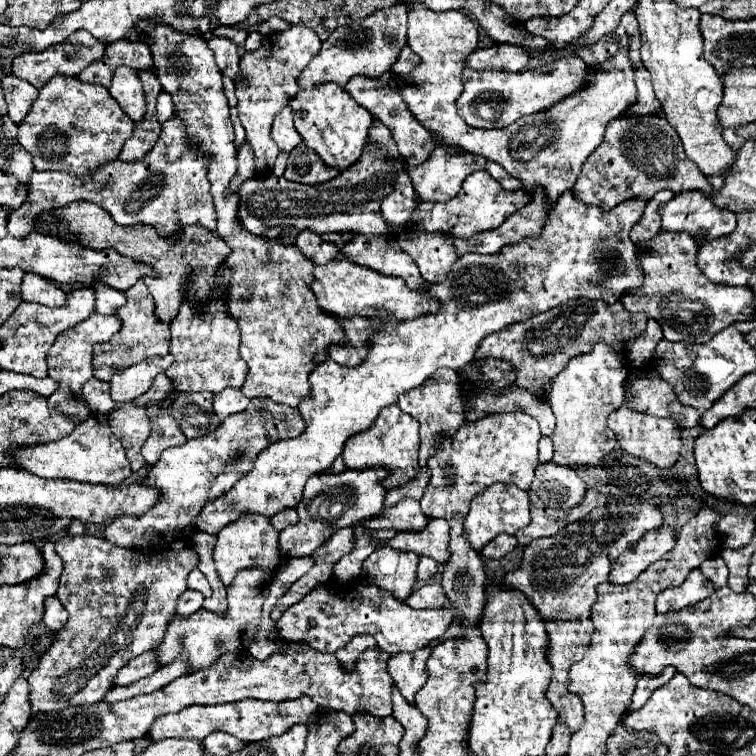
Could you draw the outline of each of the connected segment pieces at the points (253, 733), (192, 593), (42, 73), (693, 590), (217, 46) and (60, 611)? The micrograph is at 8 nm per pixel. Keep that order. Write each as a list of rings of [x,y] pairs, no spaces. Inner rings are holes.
[[[308,696],[288,700],[288,702],[264,702],[264,700],[240,700],[232,704],[222,704],[222,706],[188,706],[182,712],[176,714],[166,714],[160,716],[152,726],[150,726],[150,740],[158,742],[164,738],[196,738],[204,740],[212,732],[226,732],[230,736],[236,736],[246,742],[258,742],[258,740],[268,740],[272,736],[280,736],[288,732],[294,724],[304,724],[314,712],[318,704],[312,702]]]
[[[186,590],[180,600],[178,600],[178,608],[176,608],[176,614],[178,616],[190,616],[192,612],[198,612],[202,608],[202,602],[204,602],[204,596],[196,590]]]
[[[80,30],[80,32],[72,32],[64,42],[54,44],[42,52],[26,52],[14,58],[12,62],[12,74],[30,82],[36,88],[42,88],[52,76],[76,76],[80,74],[88,64],[92,64],[92,60],[98,60],[100,56],[104,56],[104,48],[108,46],[108,42],[104,44],[104,40],[96,40],[94,36],[88,36],[88,32]]]
[[[696,568],[694,572],[688,574],[684,584],[666,588],[664,592],[660,592],[656,600],[656,610],[658,614],[670,612],[670,610],[682,610],[708,598],[712,592],[714,592],[714,584],[700,572],[700,568]]]
[[[214,36],[210,42],[210,50],[216,56],[218,68],[224,76],[232,78],[234,82],[240,80],[240,54],[238,54],[238,46],[234,42],[230,42],[228,38],[218,38]]]
[[[56,596],[46,600],[46,614],[44,614],[44,624],[50,632],[60,632],[68,622],[68,612],[60,604]]]

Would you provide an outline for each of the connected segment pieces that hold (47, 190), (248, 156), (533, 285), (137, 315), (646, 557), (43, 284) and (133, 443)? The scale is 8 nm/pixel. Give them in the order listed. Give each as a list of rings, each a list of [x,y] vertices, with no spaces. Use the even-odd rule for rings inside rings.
[[[174,114],[170,120],[166,120],[162,124],[162,132],[160,132],[158,144],[142,160],[136,160],[136,162],[114,160],[114,162],[102,166],[98,172],[86,174],[82,178],[68,176],[68,174],[62,174],[62,172],[34,172],[30,176],[30,194],[28,194],[28,200],[24,202],[22,208],[18,208],[18,210],[14,210],[10,214],[8,230],[18,240],[24,240],[24,236],[30,236],[32,232],[46,234],[48,230],[38,228],[36,220],[44,220],[44,222],[50,224],[50,222],[54,222],[54,210],[56,208],[68,206],[70,202],[78,202],[78,200],[86,200],[86,202],[98,204],[120,226],[150,224],[164,238],[176,234],[178,230],[182,230],[188,224],[200,224],[200,226],[204,226],[208,230],[216,230],[216,208],[214,208],[214,200],[212,200],[212,194],[210,194],[210,182],[206,178],[208,164],[210,164],[208,160],[210,160],[208,156],[198,156],[196,150],[192,150],[188,146],[186,128],[184,128],[180,116]]]
[[[244,142],[240,148],[238,148],[238,172],[236,176],[232,178],[226,194],[236,194],[240,190],[240,184],[244,180],[250,180],[250,178],[258,178],[258,168],[254,164],[254,152],[252,152],[252,146],[248,142]]]
[[[564,192],[554,204],[554,210],[548,216],[548,222],[544,226],[544,232],[540,238],[526,238],[520,244],[504,246],[494,256],[482,256],[482,254],[466,254],[466,268],[458,272],[450,272],[450,276],[442,284],[428,284],[428,292],[432,292],[440,300],[440,312],[430,316],[420,316],[406,322],[396,320],[372,320],[372,326],[380,332],[374,334],[372,346],[368,350],[368,358],[364,364],[348,368],[340,366],[334,360],[326,360],[312,372],[312,396],[306,398],[300,404],[300,412],[306,420],[306,430],[298,438],[290,440],[278,440],[270,444],[270,448],[262,450],[260,456],[254,462],[254,468],[242,476],[232,490],[228,490],[224,496],[208,500],[204,508],[200,510],[200,518],[192,522],[192,528],[184,528],[184,534],[190,538],[196,532],[206,534],[218,534],[226,524],[236,522],[244,514],[262,514],[266,518],[278,514],[286,508],[296,508],[302,500],[302,488],[306,480],[314,474],[322,474],[330,470],[334,460],[342,454],[344,442],[358,434],[368,430],[370,424],[374,424],[378,412],[384,406],[396,404],[398,396],[424,384],[428,376],[434,374],[438,368],[460,368],[466,366],[478,348],[478,344],[494,332],[500,332],[502,328],[530,320],[536,314],[542,314],[550,308],[556,308],[568,300],[574,298],[590,298],[590,300],[604,300],[608,304],[620,300],[620,294],[628,292],[628,288],[640,288],[644,272],[640,272],[638,252],[632,240],[628,238],[630,228],[640,220],[644,214],[646,202],[644,200],[626,200],[618,204],[616,208],[604,212],[596,206],[584,204],[576,200],[572,192]],[[606,254],[618,256],[618,266],[610,266],[606,260]]]
[[[138,280],[132,288],[128,288],[126,298],[128,298],[128,302],[120,308],[122,330],[112,340],[94,346],[94,376],[104,382],[110,382],[110,378],[116,372],[120,372],[132,364],[138,364],[150,356],[166,356],[168,354],[170,330],[168,330],[168,324],[164,324],[162,320],[156,320],[156,314],[154,314],[156,304],[152,300],[144,280]]]
[[[662,524],[656,532],[646,532],[632,552],[626,552],[624,556],[620,556],[620,560],[616,560],[616,564],[612,564],[608,582],[612,584],[632,582],[648,564],[660,560],[674,546],[676,546],[676,532],[668,524]]]
[[[36,274],[24,276],[20,284],[20,296],[22,296],[22,302],[38,302],[38,304],[52,306],[52,308],[66,304],[66,292],[60,286]]]
[[[134,402],[122,404],[122,408],[108,414],[108,424],[112,432],[122,438],[126,457],[132,470],[140,470],[146,466],[146,460],[142,458],[142,444],[148,440],[152,424],[148,420],[146,408],[138,408]]]

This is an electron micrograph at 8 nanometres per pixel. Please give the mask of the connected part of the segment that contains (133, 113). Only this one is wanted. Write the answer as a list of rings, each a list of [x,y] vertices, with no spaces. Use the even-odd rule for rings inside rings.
[[[120,66],[114,74],[110,94],[134,122],[144,120],[146,102],[144,102],[142,84],[140,84],[140,78],[138,78],[136,70]]]

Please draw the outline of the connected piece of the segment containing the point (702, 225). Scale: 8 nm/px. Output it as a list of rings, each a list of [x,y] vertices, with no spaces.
[[[680,192],[660,208],[662,230],[696,236],[706,230],[708,240],[728,236],[736,228],[736,214],[722,210],[702,192]]]

